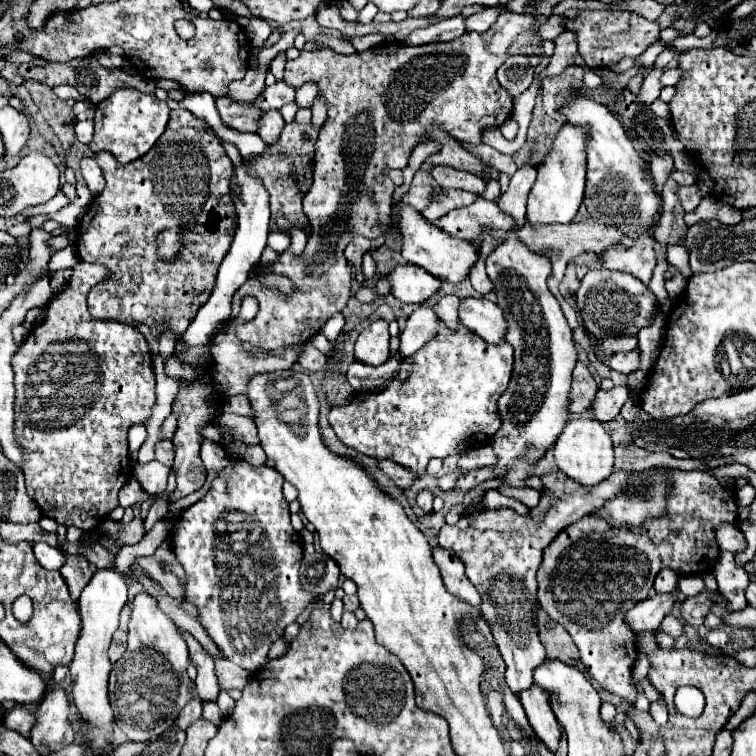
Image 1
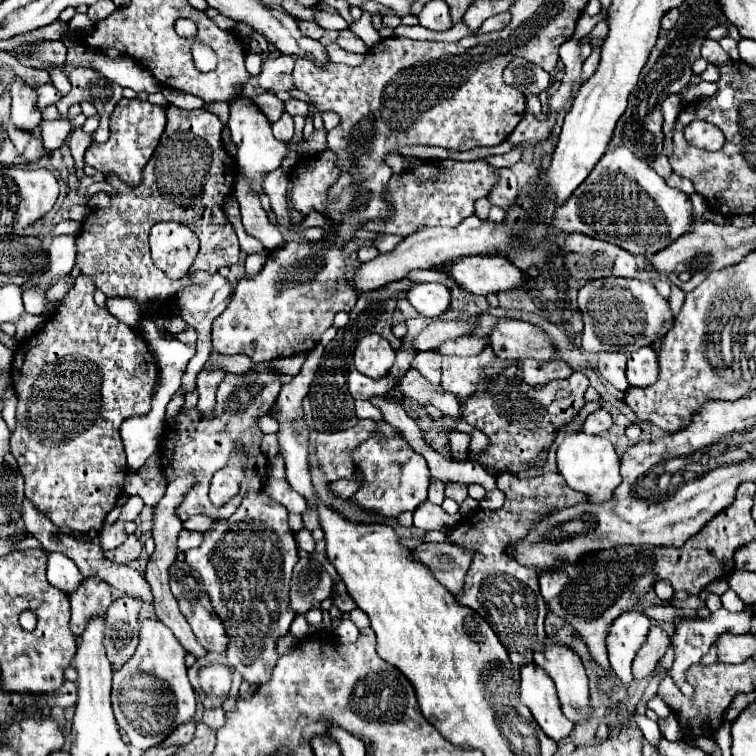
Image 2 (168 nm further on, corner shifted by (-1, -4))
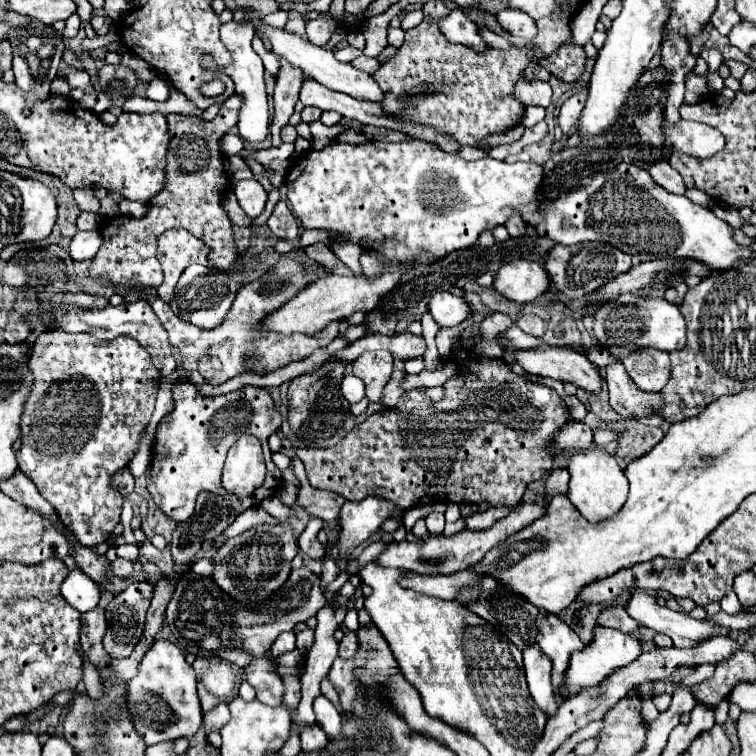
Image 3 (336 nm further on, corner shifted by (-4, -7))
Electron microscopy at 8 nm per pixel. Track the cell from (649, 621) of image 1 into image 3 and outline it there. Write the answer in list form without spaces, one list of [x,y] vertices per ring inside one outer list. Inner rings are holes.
[[[599,627],[593,631],[593,641],[581,649],[581,653],[573,653],[569,659],[569,669],[565,671],[565,681],[569,681],[569,689],[573,693],[581,693],[581,689],[589,689],[589,685],[599,685],[605,675],[613,673],[619,667],[633,663],[641,655],[641,643],[635,641],[631,635],[621,633],[617,629]]]

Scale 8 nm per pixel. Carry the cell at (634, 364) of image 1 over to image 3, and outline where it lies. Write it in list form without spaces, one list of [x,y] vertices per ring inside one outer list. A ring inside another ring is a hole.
[[[637,349],[623,359],[631,379],[643,391],[661,391],[671,377],[669,353],[657,349]]]

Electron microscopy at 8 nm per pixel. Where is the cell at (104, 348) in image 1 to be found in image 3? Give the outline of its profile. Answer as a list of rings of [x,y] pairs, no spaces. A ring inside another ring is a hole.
[[[61,329],[39,333],[31,349],[29,367],[35,383],[21,417],[23,445],[17,451],[19,469],[55,507],[63,525],[73,531],[81,545],[99,545],[107,541],[119,523],[123,497],[111,487],[111,477],[131,461],[133,449],[137,449],[137,441],[153,415],[159,371],[149,353],[131,337],[99,341],[89,333],[69,335]]]

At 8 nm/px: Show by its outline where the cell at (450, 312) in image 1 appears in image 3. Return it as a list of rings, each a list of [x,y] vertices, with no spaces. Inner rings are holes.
[[[523,315],[523,317],[517,321],[517,325],[519,325],[525,333],[529,333],[529,335],[533,335],[533,337],[543,337],[543,333],[547,331],[547,323],[545,323],[541,317],[537,317],[537,315]]]

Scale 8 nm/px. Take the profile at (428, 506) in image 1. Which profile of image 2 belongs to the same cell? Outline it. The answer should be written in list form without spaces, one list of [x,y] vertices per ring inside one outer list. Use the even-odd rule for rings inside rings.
[[[422,502],[418,510],[414,510],[414,526],[422,530],[444,530],[450,526],[456,526],[460,522],[460,514],[446,514],[440,506],[432,502]]]

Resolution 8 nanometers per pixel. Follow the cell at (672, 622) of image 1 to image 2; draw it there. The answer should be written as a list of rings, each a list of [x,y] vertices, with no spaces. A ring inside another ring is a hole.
[[[652,626],[646,642],[642,644],[642,648],[638,650],[638,654],[634,658],[634,666],[632,666],[634,678],[636,680],[646,678],[654,670],[656,662],[664,656],[668,646],[670,646],[670,636],[666,634],[666,630],[662,630],[660,626]]]

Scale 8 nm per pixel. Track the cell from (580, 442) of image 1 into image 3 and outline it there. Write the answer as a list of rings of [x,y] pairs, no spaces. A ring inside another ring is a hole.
[[[587,449],[573,455],[567,469],[571,473],[567,497],[577,507],[577,511],[587,517],[587,521],[601,521],[621,511],[627,501],[627,477],[613,455],[599,449]]]

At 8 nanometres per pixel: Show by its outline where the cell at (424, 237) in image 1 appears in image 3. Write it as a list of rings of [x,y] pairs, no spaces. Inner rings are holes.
[[[515,259],[497,271],[493,289],[515,303],[531,303],[549,289],[547,271],[537,261]]]

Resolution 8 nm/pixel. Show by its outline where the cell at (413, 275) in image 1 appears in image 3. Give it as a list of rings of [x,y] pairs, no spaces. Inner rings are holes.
[[[447,291],[435,293],[429,303],[429,313],[439,323],[439,327],[455,327],[455,325],[463,323],[471,311],[473,311],[471,303],[467,303],[463,297],[451,295]]]

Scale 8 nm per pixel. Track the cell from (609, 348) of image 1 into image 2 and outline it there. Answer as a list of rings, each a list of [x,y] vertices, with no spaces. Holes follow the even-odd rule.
[[[600,352],[598,354],[598,370],[618,390],[624,392],[628,388],[628,380],[624,376],[624,370],[626,370],[626,354],[624,352]]]

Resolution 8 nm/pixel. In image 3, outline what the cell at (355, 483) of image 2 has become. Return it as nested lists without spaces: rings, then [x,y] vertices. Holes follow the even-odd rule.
[[[295,457],[293,471],[299,481],[299,507],[303,507],[307,513],[321,517],[323,521],[335,521],[339,517],[339,509],[345,503],[345,499],[331,491],[317,491],[309,485],[303,463]]]

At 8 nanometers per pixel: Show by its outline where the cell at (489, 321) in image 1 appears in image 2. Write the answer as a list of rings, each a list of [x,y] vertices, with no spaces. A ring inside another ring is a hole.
[[[506,316],[498,318],[498,324],[490,332],[490,346],[502,360],[556,358],[556,348],[544,330],[536,328],[534,324]]]

